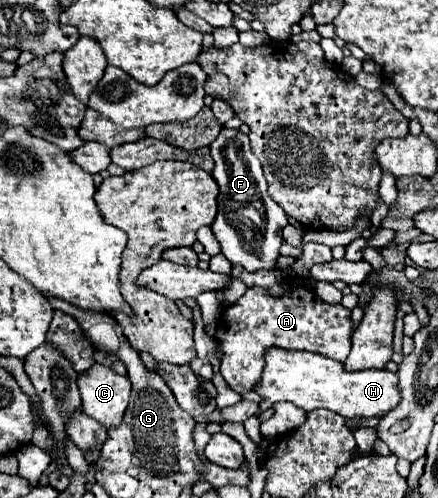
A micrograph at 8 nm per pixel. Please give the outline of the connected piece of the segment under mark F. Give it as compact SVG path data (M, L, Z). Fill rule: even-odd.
M223 128L209 150L215 160L213 178L219 184L219 212L211 228L221 244L221 252L231 264L241 264L249 272L261 268L273 270L279 246L283 244L281 230L287 224L287 214L267 194L265 176L259 160L251 152L249 136L237 128Z

